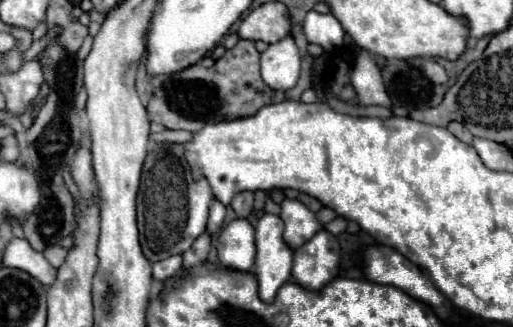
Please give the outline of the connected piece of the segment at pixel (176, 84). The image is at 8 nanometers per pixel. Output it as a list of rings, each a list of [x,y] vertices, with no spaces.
[[[239,40],[237,46],[233,50],[227,50],[225,56],[221,56],[211,68],[203,68],[201,64],[189,66],[177,74],[173,74],[171,78],[167,78],[163,82],[163,86],[153,94],[153,98],[147,104],[147,112],[149,118],[167,126],[169,130],[189,130],[189,132],[197,132],[201,130],[203,124],[207,122],[217,122],[217,120],[225,120],[225,118],[241,118],[241,116],[251,116],[255,114],[261,106],[265,104],[275,104],[281,102],[285,98],[283,92],[271,90],[259,76],[259,52],[255,48],[253,40]]]

